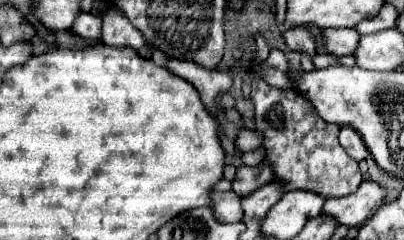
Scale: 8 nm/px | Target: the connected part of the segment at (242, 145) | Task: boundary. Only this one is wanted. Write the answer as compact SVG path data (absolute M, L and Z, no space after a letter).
M243 128L237 137L236 146L243 153L252 151L262 145L263 138L262 133L255 131L251 134L251 131Z

